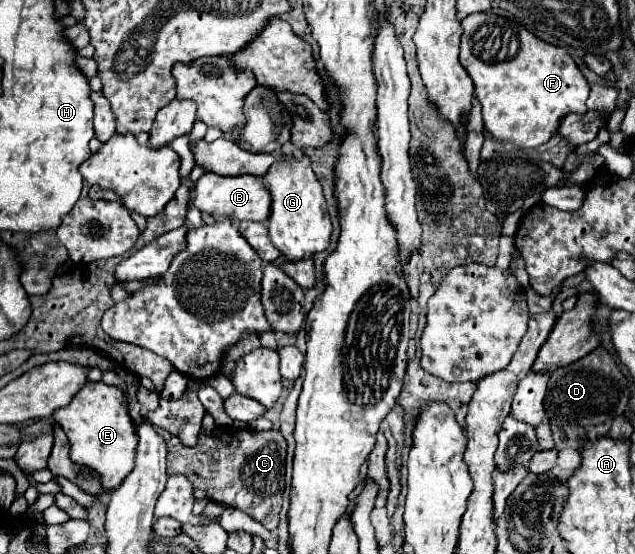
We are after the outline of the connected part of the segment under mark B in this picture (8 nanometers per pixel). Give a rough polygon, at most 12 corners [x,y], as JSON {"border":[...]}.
{"border":[[205,173],[193,205],[215,219],[265,221],[259,177]]}

